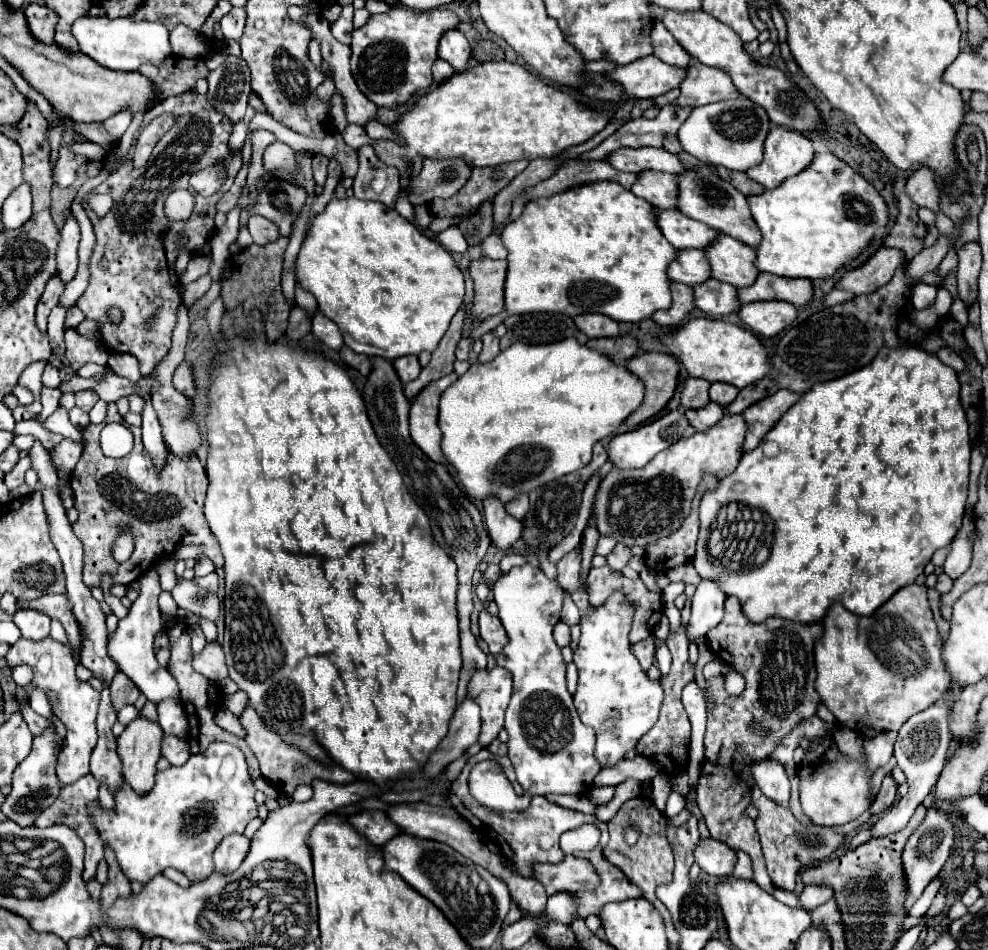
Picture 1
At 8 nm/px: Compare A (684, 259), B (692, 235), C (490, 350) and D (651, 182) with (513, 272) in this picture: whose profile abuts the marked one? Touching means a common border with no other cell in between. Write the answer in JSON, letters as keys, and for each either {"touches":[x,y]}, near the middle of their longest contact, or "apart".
{"A":{"touches":[668,265]},"B":{"touches":[661,231]},"C":{"touches":[485,332]},"D":{"touches":[641,197]}}

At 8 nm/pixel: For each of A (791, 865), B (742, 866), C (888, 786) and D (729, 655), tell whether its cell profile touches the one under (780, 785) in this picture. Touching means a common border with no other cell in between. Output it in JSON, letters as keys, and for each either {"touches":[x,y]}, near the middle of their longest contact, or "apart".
{"A":{"touches":[771,799]},"B":"apart","C":"apart","D":{"touches":[751,772]}}

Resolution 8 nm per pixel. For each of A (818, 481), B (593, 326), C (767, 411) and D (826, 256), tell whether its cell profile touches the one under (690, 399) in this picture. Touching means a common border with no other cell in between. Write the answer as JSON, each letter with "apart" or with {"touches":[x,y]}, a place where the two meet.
{"A":"apart","B":"apart","C":"apart","D":"apart"}

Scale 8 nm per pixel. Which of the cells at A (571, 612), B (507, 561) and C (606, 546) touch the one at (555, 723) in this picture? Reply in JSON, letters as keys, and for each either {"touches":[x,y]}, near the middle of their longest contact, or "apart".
{"A":{"touches":[561,607]},"B":{"touches":[514,566]},"C":"apart"}

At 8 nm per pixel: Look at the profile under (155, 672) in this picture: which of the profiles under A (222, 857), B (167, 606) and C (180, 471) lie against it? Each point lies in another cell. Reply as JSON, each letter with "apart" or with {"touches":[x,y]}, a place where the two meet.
{"A":"apart","B":{"touches":[159,607]},"C":{"touches":[146,570]}}

